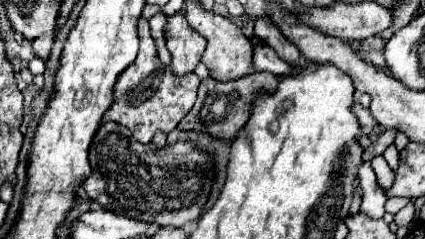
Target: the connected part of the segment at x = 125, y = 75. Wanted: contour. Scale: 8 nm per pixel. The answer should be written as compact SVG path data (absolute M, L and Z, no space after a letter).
M141 17L137 23L139 29L139 55L137 59L117 77L115 89L113 89L113 103L105 111L103 121L115 121L131 129L133 137L139 143L149 143L157 131L171 133L179 121L189 113L189 109L195 103L199 77L189 73L187 77L173 77L171 69L161 63L157 55L157 45L149 33L149 23Z

